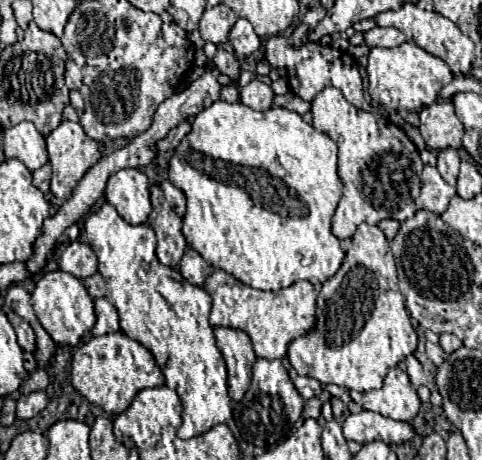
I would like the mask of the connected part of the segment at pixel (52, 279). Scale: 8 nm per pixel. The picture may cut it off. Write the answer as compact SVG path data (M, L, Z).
M52 271L46 273L38 283L36 289L32 291L32 307L36 311L38 321L46 329L46 333L54 339L58 345L78 345L80 337L90 331L96 323L96 313L94 313L94 301L88 295L86 287L82 285L80 279L76 279L70 273L64 271Z

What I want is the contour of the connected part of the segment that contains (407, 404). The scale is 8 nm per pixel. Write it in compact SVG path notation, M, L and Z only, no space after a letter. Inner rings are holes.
M392 367L384 377L382 389L362 393L362 407L396 421L412 421L420 411L421 400L408 373Z

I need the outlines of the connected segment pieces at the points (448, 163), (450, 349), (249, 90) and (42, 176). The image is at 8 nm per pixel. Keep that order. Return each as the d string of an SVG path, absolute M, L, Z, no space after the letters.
M442 149L438 153L438 171L442 175L442 179L448 183L448 185L456 185L456 179L458 179L458 169L460 169L460 157L458 157L458 151L456 149Z
M442 333L440 335L440 347L450 355L450 353L454 353L456 349L460 349L464 343L458 339L458 337L454 337L454 335L448 335L448 333Z
M252 79L248 85L240 87L240 101L250 109L266 111L272 107L272 99L274 99L272 87L262 83L260 79Z
M48 163L44 167L40 167L40 169L34 171L34 185L42 193L48 193L50 191L50 175L52 175L52 171L50 171L50 165Z

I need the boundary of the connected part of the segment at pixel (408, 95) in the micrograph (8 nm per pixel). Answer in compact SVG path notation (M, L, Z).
M402 43L394 49L372 47L368 55L368 81L370 95L374 101L391 111L419 112L422 107L438 99L438 91L452 81L452 71L448 65L418 47L416 43Z

